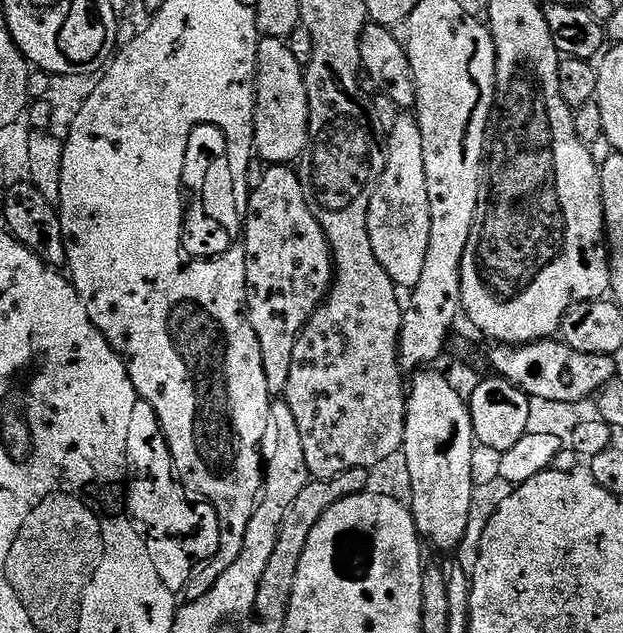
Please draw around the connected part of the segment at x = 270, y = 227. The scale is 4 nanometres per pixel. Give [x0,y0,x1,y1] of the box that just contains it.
[243,164,333,396]

